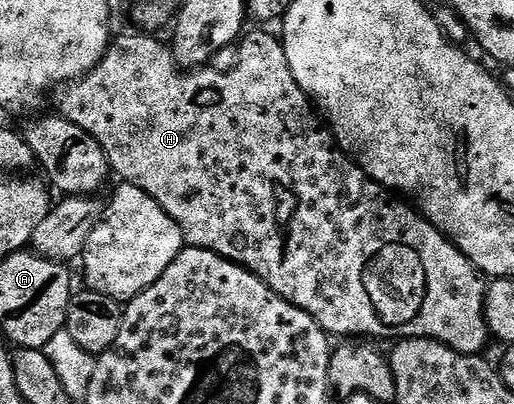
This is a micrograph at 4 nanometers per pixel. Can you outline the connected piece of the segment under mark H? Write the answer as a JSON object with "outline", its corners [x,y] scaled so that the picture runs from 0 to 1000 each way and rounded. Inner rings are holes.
{"outline":[[[272,77],[255,79],[228,101],[224,94],[212,109],[200,146],[167,188],[152,200],[132,203],[115,223],[113,280],[128,297],[142,300],[196,359],[216,426],[233,436],[232,446],[239,455],[284,473],[292,493],[311,505],[315,522],[323,522],[323,532],[331,532],[331,542],[346,552],[360,599],[372,614],[399,616],[459,656],[473,656],[549,740],[605,780],[630,812],[632,824],[656,824],[661,839],[833,834],[875,859],[885,874],[934,879],[944,871],[940,864],[953,847],[953,827],[942,777],[946,696],[934,668],[889,606],[881,606],[864,579],[854,577],[800,505],[765,483],[745,458],[720,446],[706,418],[661,371],[644,327],[626,307],[609,252],[580,215],[580,196],[572,196],[564,156],[556,146],[553,104],[539,84],[535,92],[529,82],[477,79],[465,104],[467,121],[463,111],[455,131],[459,163],[446,181],[426,181],[414,166],[360,176],[350,168],[333,119],[304,94],[309,89],[282,87]]]}

